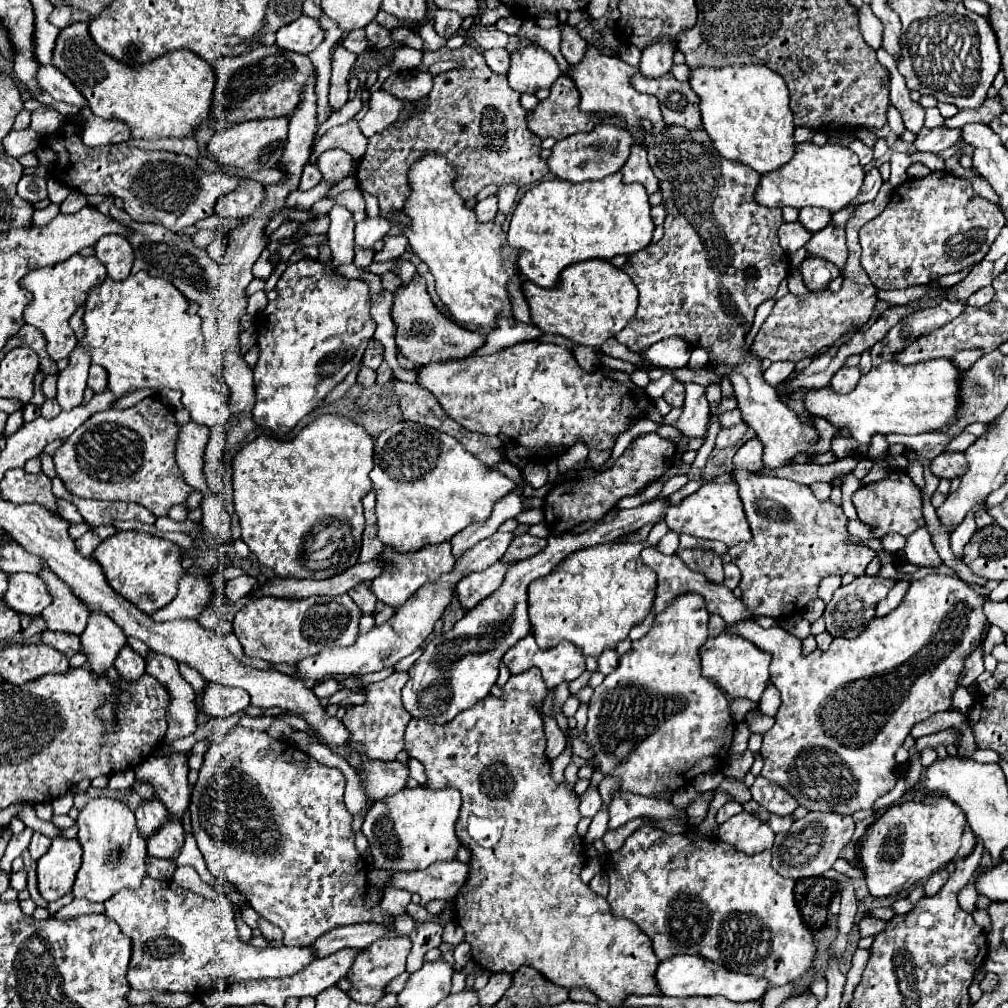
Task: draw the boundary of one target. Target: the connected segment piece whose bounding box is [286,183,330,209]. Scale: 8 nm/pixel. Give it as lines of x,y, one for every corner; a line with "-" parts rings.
318,183
314,189
308,189
308,191
296,189
296,191
292,191
292,193
286,197
286,199
288,199
288,201
286,201
286,207
298,205
298,207
310,209
316,201
320,201
322,197
326,197
328,189
330,189
330,183

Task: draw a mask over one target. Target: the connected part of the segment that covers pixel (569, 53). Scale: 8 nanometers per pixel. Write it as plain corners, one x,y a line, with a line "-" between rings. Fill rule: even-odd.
566,25
562,29
562,43
560,43
560,51
566,57
566,61
570,65
578,65
584,55
586,55
586,41
578,35
578,31
570,25

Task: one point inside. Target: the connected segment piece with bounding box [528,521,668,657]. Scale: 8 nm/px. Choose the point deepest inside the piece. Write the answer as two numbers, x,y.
597,595

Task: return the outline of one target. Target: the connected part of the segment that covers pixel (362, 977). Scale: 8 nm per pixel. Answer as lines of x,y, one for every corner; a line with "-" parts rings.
388,935
384,939
378,939
370,947
366,947
358,955
356,963
348,973
348,979
352,981
352,989
348,991
348,995
358,1003
370,1003
370,1005
376,1003
384,995
386,983
390,983
394,977
406,971
406,957
410,953
410,947
412,943
408,937
396,937
396,935

